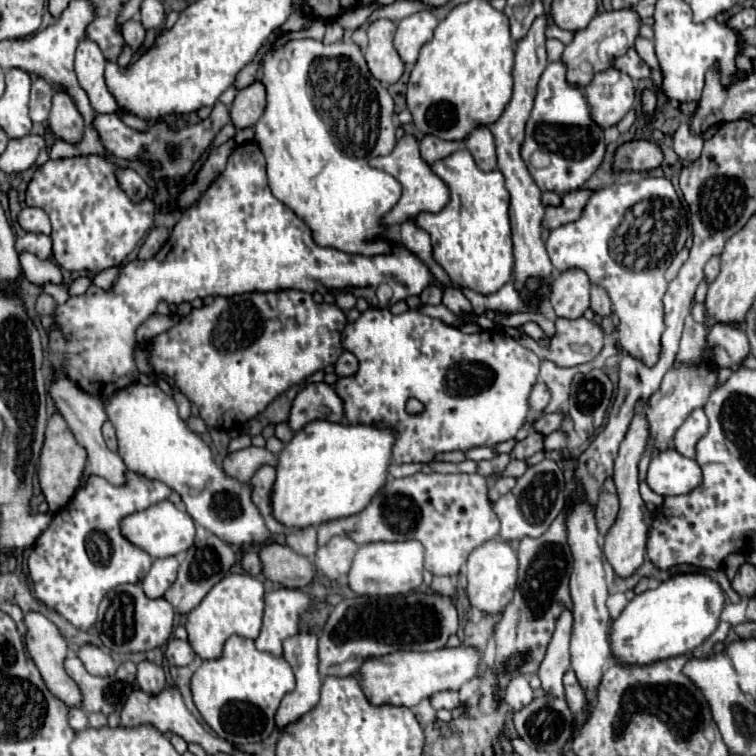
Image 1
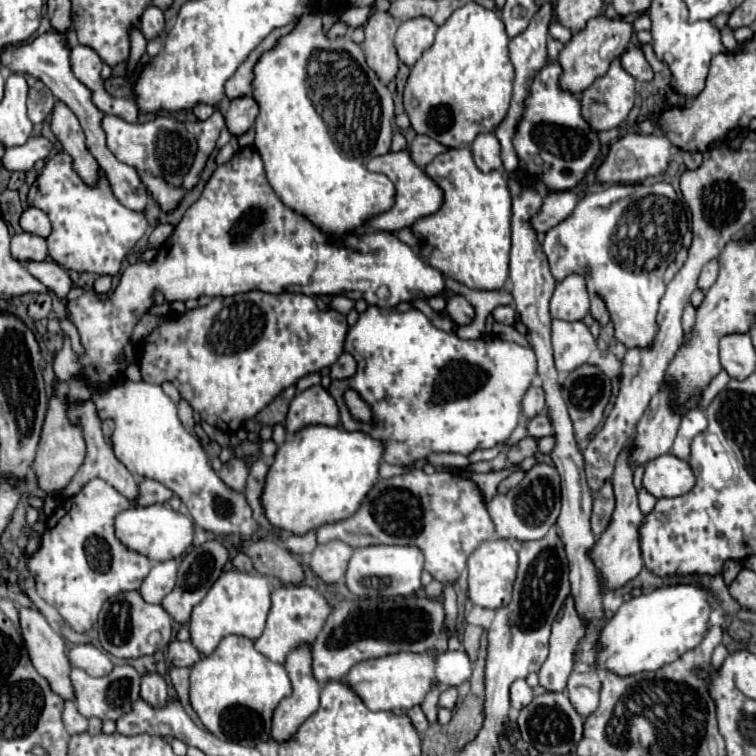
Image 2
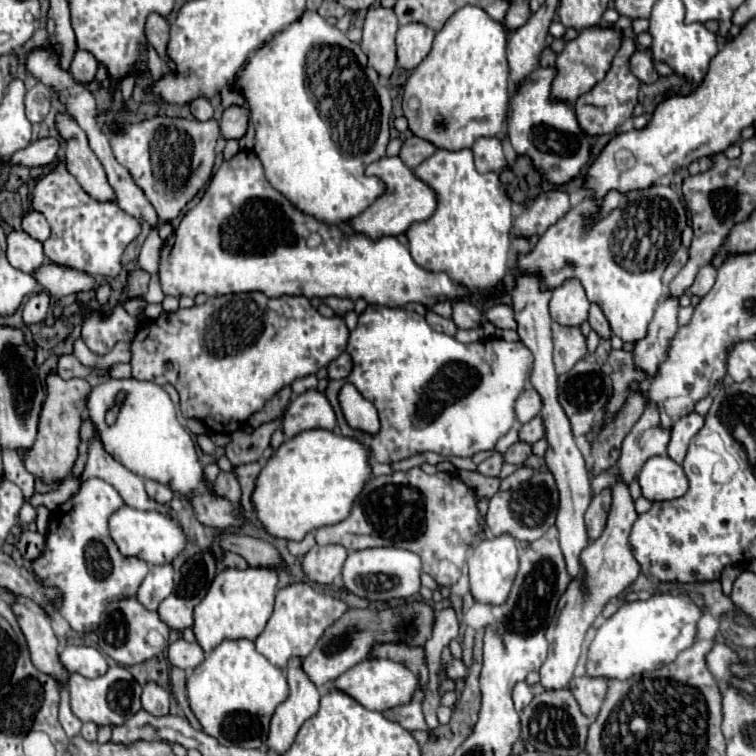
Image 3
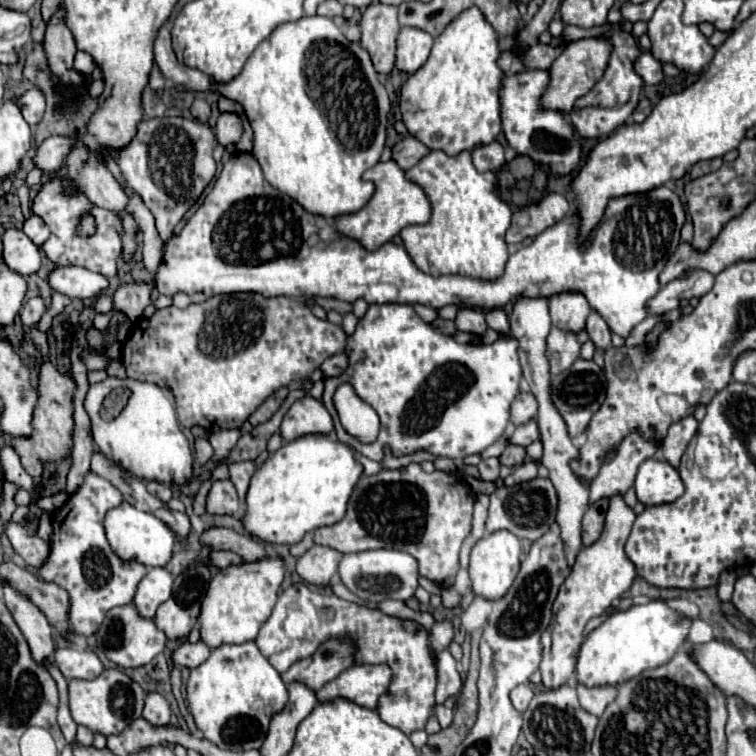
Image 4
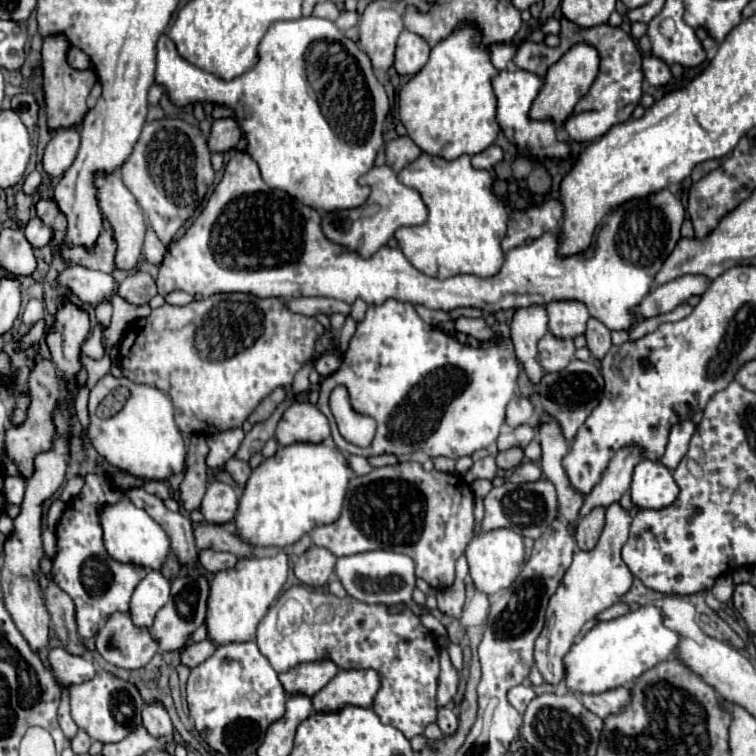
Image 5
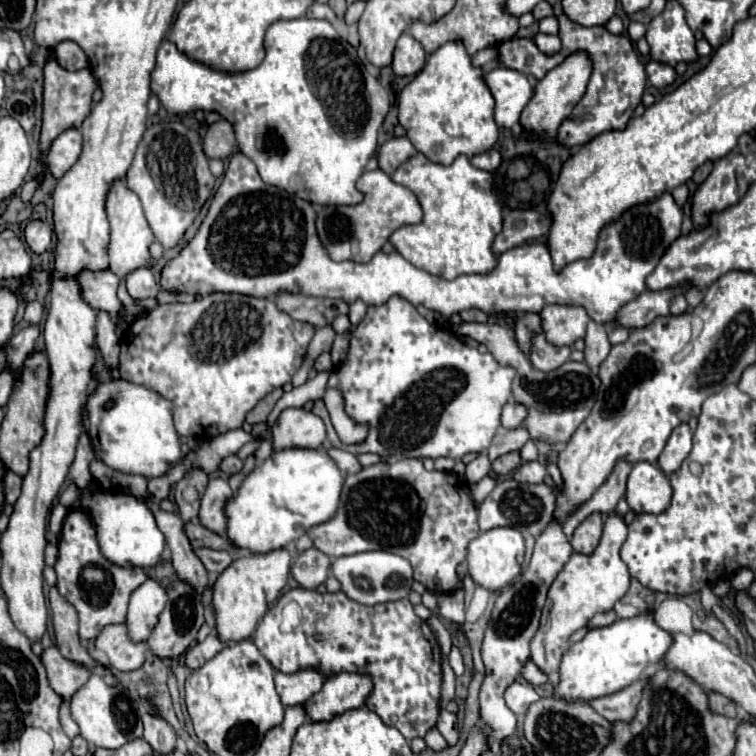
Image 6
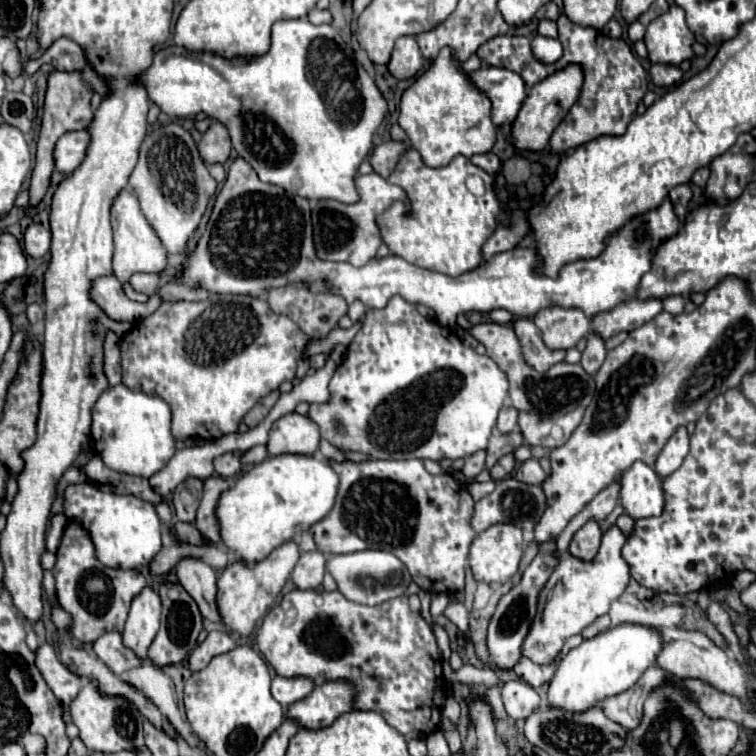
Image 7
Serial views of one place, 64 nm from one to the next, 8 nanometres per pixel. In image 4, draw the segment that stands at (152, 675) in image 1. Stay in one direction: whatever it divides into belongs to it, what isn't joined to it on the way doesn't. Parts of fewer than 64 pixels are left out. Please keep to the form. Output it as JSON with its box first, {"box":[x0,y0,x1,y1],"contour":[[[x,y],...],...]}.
{"box":[144,692,170,726],"contour":[[[148,692],[144,700],[144,718],[156,726],[170,724],[170,706],[158,692]]]}

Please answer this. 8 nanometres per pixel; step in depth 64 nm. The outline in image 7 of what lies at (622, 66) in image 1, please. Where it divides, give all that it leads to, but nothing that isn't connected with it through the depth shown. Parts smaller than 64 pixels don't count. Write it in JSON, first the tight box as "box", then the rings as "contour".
{"box":[650,64,682,86],"contour":[[[652,64],[650,78],[656,86],[672,86],[672,84],[680,82],[682,72],[680,72],[680,68],[670,66],[670,64]]]}

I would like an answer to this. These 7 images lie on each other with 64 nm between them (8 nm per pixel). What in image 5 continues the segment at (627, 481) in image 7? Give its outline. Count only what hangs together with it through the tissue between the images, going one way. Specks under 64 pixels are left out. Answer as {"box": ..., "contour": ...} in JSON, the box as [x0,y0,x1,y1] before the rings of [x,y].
{"box":[630,458,678,510],"contour":[[[644,458],[634,470],[630,494],[638,508],[660,510],[678,498],[678,484],[670,468],[666,468],[662,462]]]}

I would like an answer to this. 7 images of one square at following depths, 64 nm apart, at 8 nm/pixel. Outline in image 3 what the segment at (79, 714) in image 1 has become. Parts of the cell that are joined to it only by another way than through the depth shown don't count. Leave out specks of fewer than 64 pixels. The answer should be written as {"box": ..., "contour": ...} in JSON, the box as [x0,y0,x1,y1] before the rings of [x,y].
{"box":[60,690,82,738],"contour":[[[62,690],[62,702],[60,702],[60,724],[64,728],[64,732],[68,734],[68,738],[76,736],[82,730],[82,722],[72,714],[70,710],[70,696],[66,690]]]}

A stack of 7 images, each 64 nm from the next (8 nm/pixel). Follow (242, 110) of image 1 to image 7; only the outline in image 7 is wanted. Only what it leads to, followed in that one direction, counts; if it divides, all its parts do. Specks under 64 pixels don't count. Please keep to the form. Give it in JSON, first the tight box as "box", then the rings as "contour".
{"box":[198,120,232,164],"contour":[[[214,120],[210,128],[202,134],[202,140],[198,142],[198,150],[206,164],[214,164],[214,162],[224,164],[232,152],[232,142],[230,142],[230,134],[226,132],[226,126]]]}

